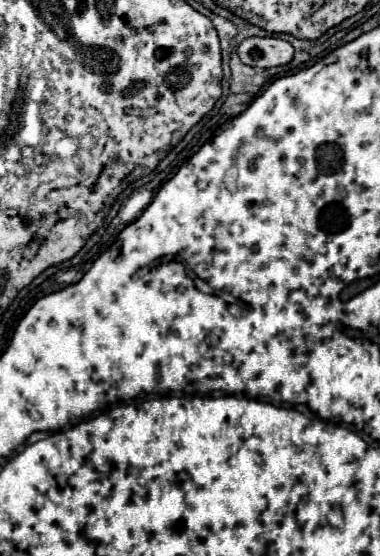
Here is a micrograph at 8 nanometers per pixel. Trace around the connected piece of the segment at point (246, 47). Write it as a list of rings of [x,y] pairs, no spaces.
[[[248,37],[238,47],[240,61],[250,67],[278,67],[288,65],[294,57],[294,49],[280,37]]]

